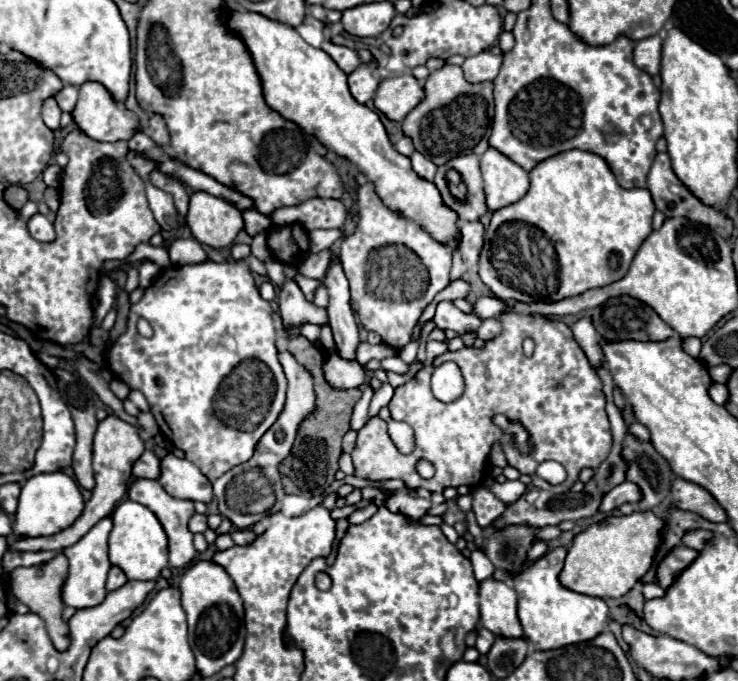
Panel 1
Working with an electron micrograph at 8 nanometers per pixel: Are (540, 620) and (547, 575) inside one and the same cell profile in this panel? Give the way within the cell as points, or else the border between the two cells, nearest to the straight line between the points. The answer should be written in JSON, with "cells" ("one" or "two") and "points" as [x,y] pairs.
{"cells":"one","points":[[536,616],[546,591]]}

